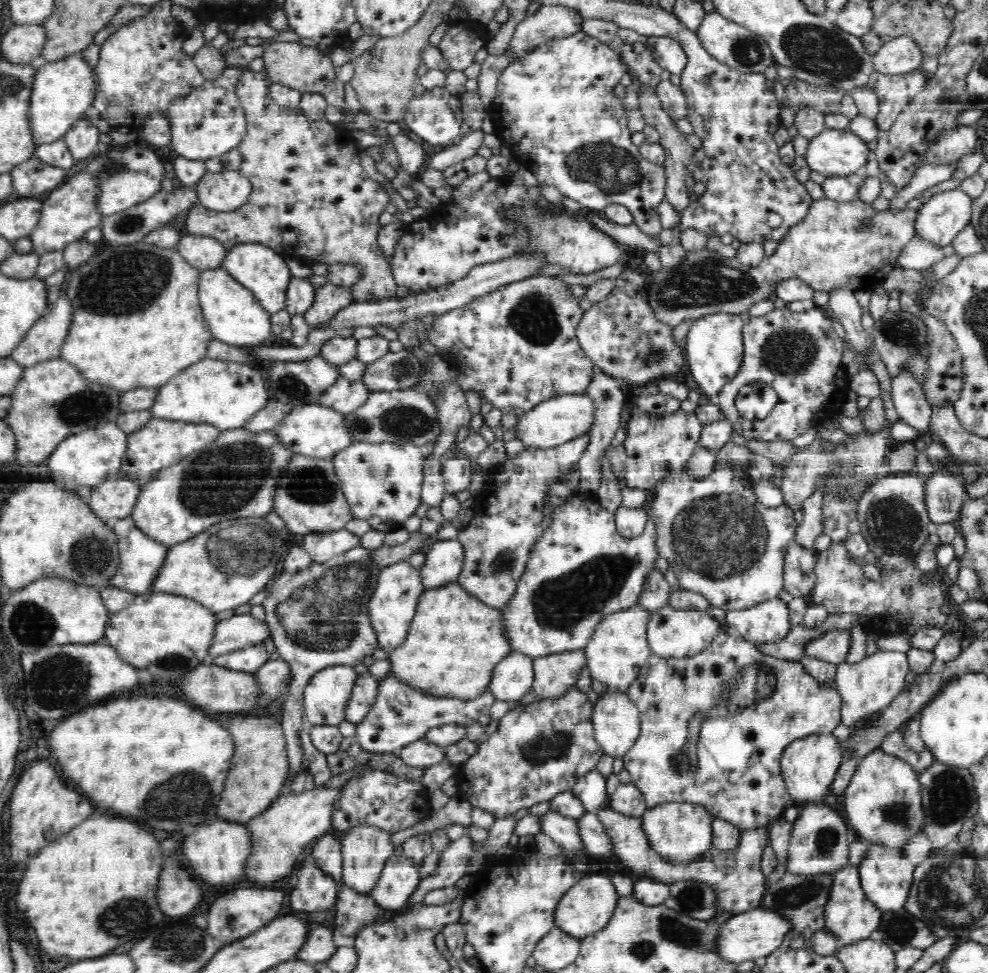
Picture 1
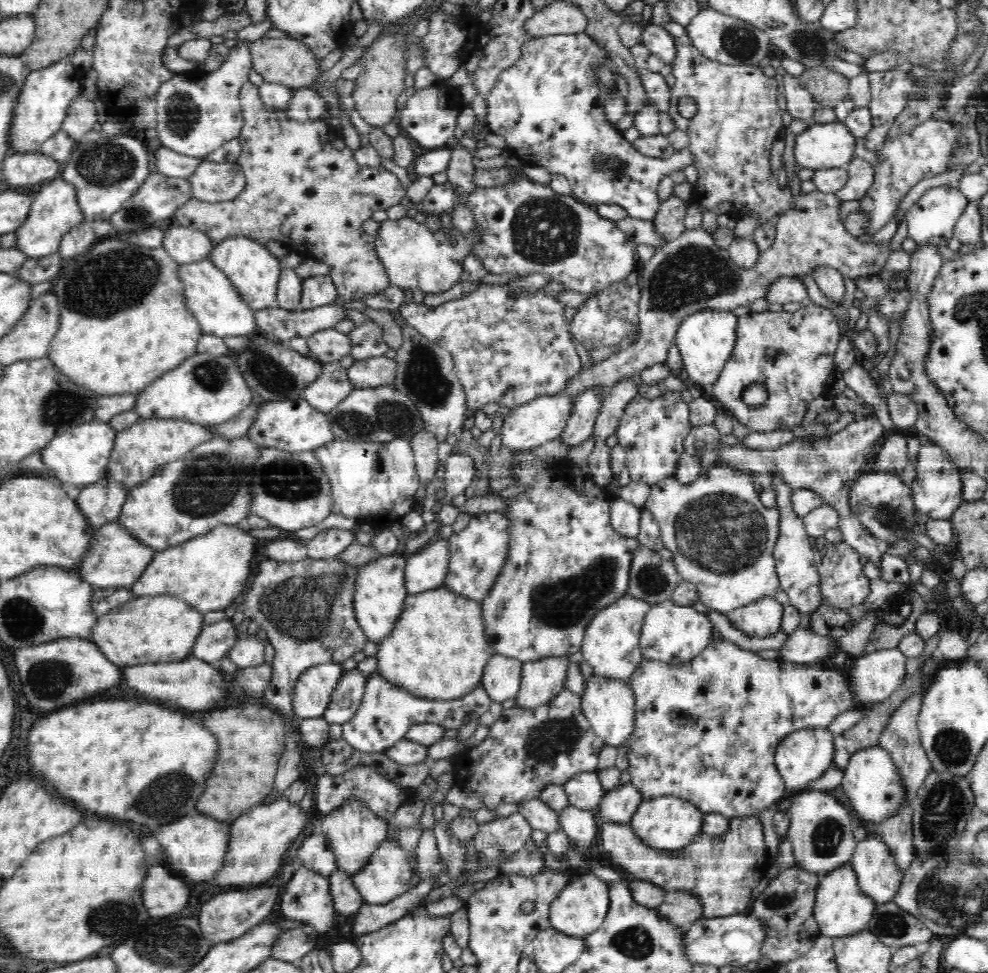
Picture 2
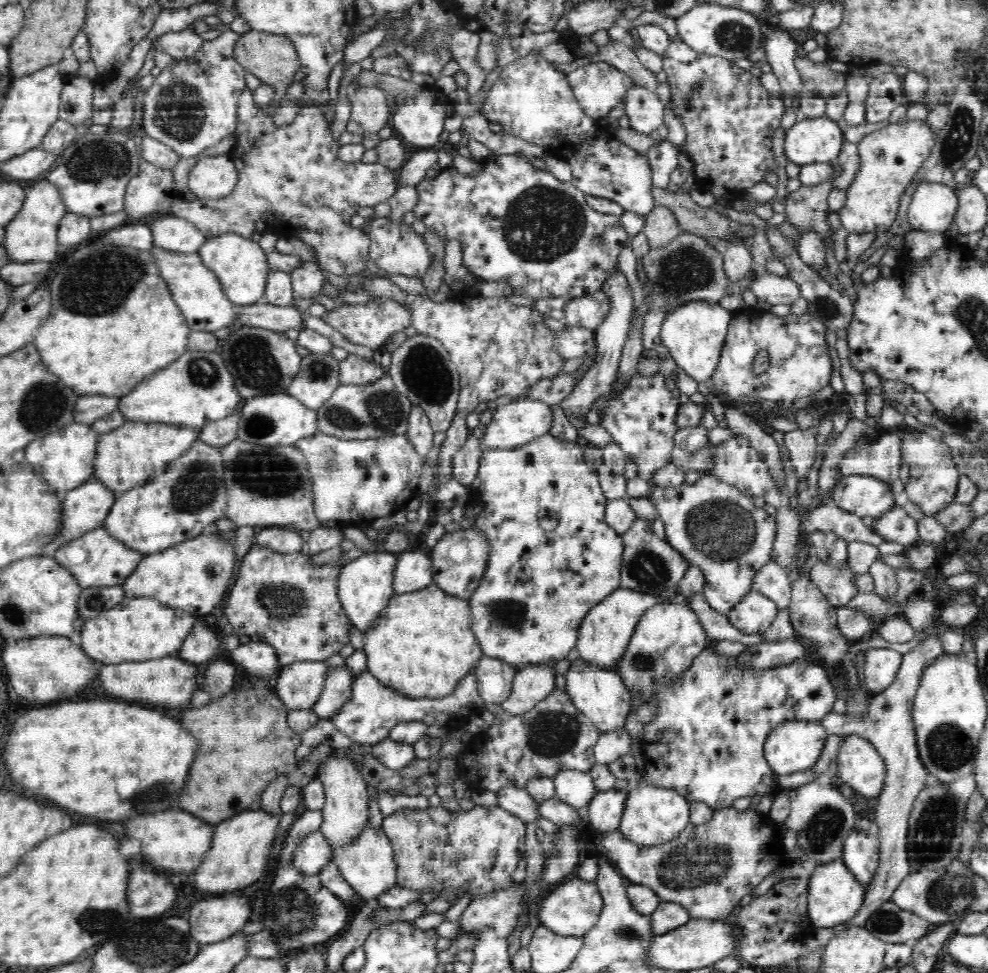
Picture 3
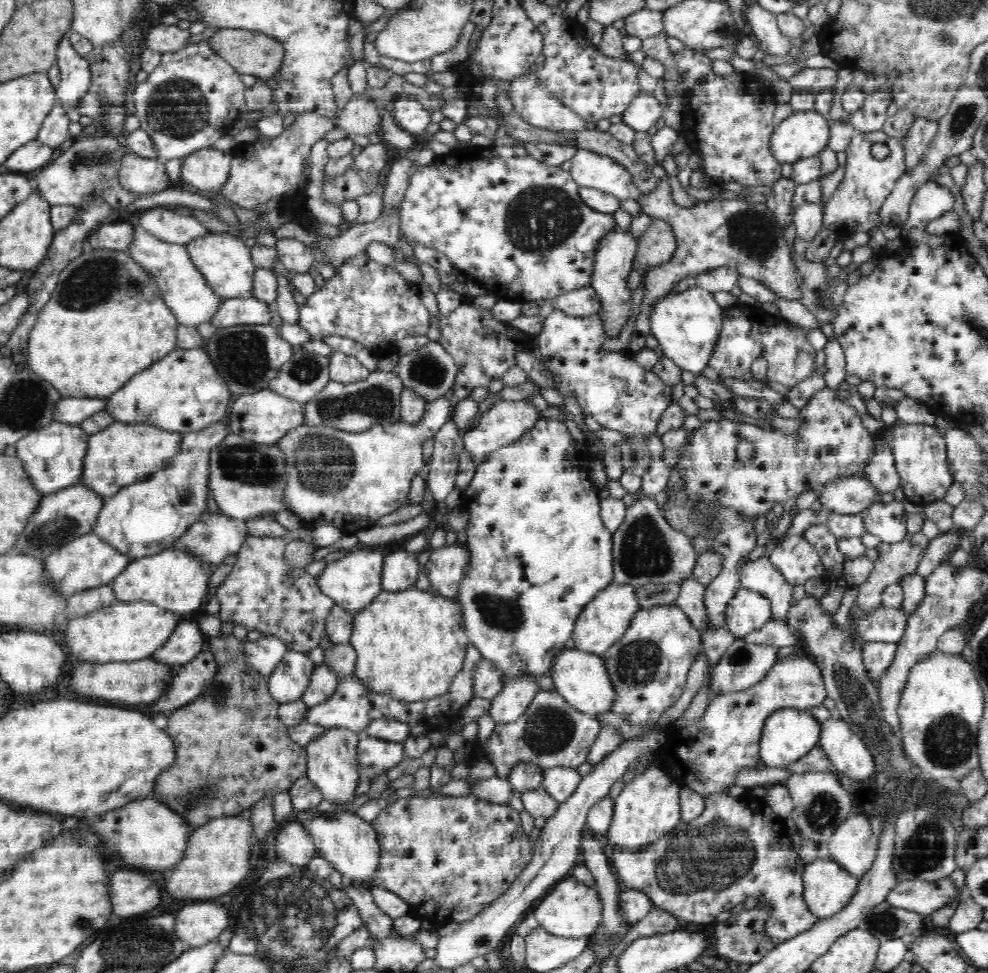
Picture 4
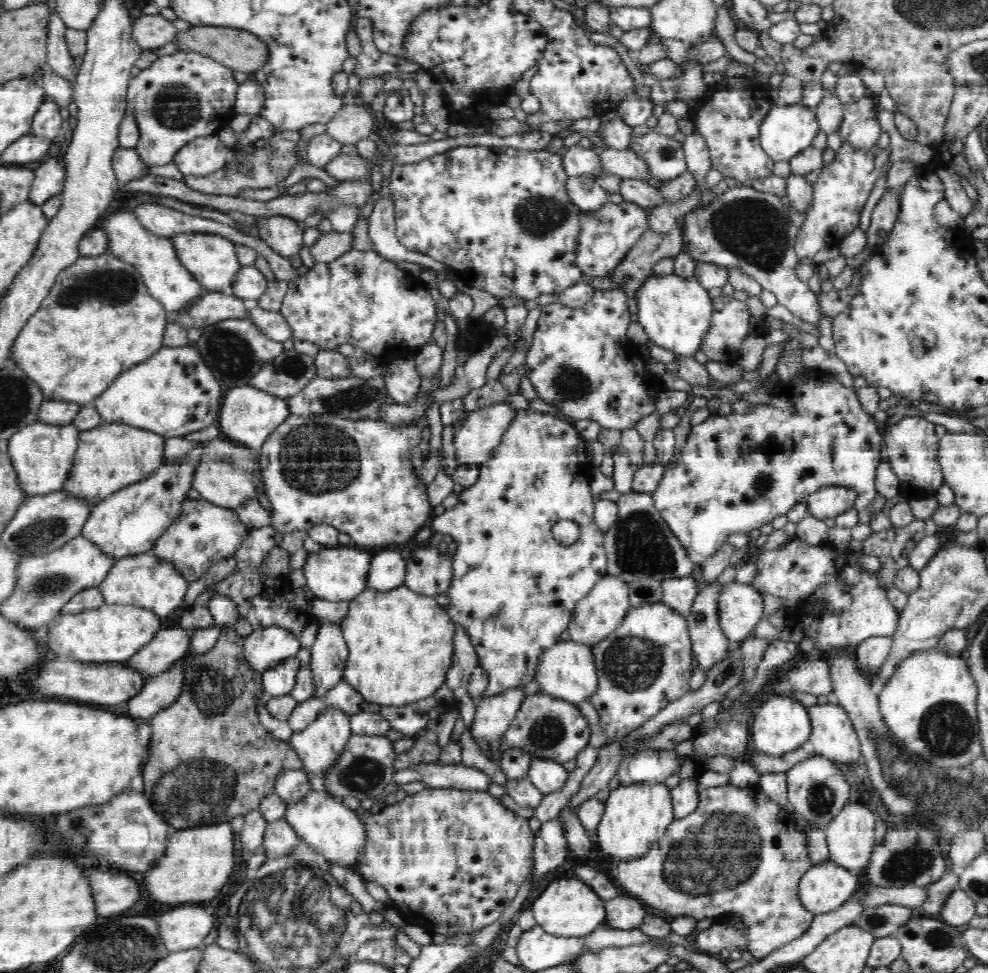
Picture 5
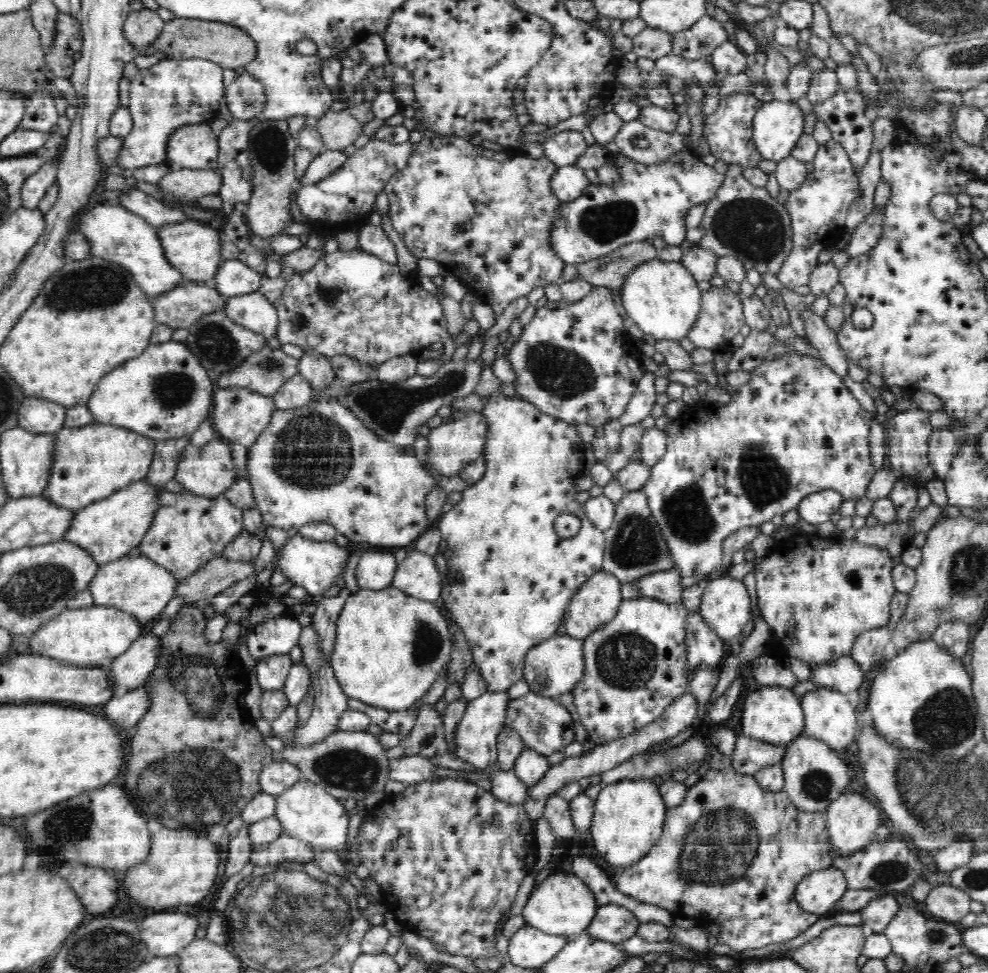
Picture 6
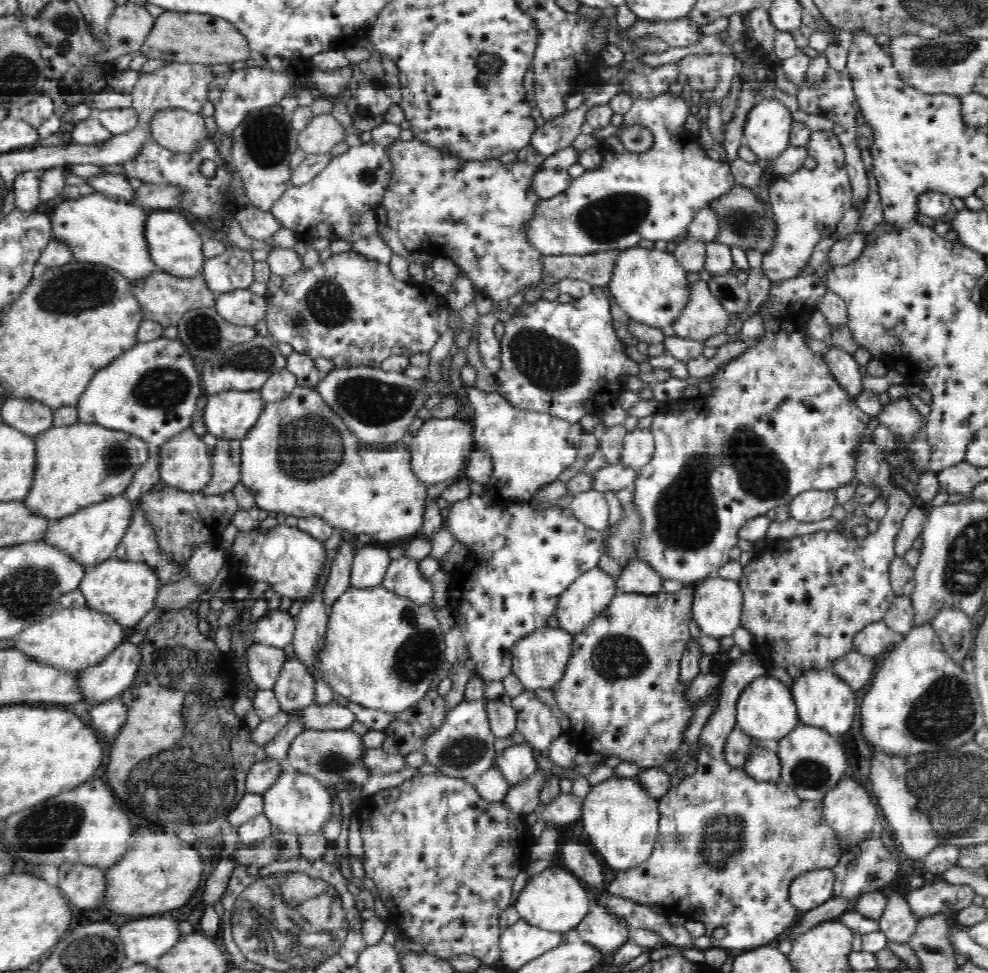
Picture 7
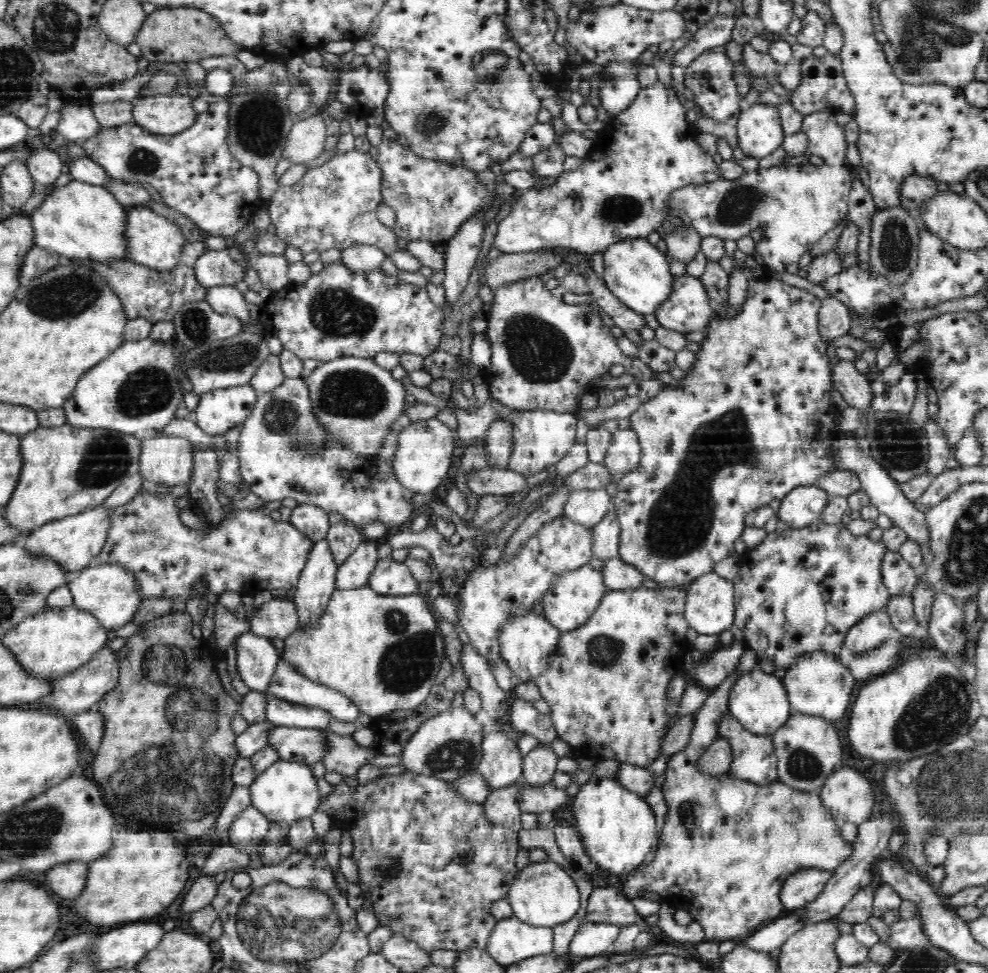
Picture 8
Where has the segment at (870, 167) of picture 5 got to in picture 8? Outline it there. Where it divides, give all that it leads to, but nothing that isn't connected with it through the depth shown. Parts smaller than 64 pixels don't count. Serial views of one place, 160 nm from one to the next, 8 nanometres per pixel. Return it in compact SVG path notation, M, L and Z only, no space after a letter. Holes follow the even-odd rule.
M828 111L807 114L803 118L801 130L809 140L806 152L823 158L825 163L821 166L809 162L806 165L780 164L762 169L756 167L734 180L722 179L706 186L680 188L670 196L670 203L682 207L686 222L703 238L717 237L737 241L755 230L762 230L762 239L756 242L756 250L763 257L764 269L770 273L785 272L787 265L798 263L801 256L809 252L822 236L844 221L844 216L849 213L848 196L852 188L852 168L845 158L847 142L844 127L838 124L834 115Z

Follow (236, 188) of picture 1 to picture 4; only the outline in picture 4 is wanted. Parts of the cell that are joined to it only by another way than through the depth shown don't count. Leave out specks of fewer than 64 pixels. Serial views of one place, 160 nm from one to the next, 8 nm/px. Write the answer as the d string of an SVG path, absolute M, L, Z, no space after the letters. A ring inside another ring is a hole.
M213 148L202 149L183 158L179 175L197 190L223 194L223 188L230 178L232 161L230 152Z

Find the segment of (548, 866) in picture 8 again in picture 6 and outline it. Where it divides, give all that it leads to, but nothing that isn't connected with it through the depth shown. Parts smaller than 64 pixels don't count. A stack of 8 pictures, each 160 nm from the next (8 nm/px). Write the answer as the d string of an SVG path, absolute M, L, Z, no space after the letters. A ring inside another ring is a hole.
M566 874L548 876L527 901L521 915L528 925L548 934L570 938L586 932L597 917L599 907L593 890L581 878Z

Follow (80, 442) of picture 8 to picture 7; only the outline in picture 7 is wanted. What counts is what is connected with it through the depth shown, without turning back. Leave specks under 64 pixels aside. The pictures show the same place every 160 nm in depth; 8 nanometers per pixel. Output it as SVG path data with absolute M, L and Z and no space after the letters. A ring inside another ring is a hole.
M74 423L66 426L52 426L34 436L37 447L37 466L32 489L23 498L26 505L52 520L68 517L86 506L103 502L122 494L138 504L141 498L157 485L159 480L159 447L151 446L132 433L112 430L94 423Z

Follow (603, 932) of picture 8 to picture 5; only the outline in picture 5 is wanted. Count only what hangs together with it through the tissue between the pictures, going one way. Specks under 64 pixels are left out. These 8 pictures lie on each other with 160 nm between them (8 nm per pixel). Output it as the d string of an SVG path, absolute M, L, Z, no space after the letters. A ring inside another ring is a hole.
M623 891L605 901L605 905L607 910L605 922L622 930L638 929L650 910L640 899Z

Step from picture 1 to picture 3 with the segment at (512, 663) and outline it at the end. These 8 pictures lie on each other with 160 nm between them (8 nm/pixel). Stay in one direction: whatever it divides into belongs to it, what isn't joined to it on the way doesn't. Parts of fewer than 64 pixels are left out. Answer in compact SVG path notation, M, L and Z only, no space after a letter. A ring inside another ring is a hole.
M484 656L473 672L477 678L480 696L486 703L502 705L512 692L517 665L498 657Z

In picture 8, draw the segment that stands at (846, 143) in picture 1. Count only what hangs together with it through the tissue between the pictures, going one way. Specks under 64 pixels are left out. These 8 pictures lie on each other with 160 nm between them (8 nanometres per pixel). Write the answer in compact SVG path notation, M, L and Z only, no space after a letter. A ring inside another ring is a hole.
M753 104L737 118L738 148L749 157L764 158L778 148L785 137L778 107Z

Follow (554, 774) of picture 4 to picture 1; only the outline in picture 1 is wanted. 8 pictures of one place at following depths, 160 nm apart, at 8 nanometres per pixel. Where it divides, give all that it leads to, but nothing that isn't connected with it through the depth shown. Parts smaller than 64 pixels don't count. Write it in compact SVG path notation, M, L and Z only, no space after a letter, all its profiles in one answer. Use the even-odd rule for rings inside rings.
M595 768L576 782L572 792L584 803L588 812L592 813L608 804L608 781L608 778Z

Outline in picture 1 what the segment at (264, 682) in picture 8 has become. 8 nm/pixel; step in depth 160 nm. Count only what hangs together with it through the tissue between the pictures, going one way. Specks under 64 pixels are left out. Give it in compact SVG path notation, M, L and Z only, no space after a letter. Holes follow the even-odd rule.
M334 665L317 672L304 688L305 709L312 726L339 726L348 722L350 702L358 677L350 665Z

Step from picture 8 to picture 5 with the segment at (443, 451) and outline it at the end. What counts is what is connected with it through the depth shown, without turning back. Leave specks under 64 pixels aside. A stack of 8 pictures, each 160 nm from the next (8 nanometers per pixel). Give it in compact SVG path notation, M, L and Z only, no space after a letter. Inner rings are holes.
M507 401L469 413L453 438L457 461L478 466L486 462L518 417L520 409Z

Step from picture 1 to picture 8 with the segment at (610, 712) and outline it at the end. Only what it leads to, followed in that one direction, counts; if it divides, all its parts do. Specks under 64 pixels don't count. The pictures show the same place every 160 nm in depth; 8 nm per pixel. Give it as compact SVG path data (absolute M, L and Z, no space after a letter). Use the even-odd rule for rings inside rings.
M528 612L514 616L504 624L500 632L501 657L507 662L514 674L523 682L536 680L546 672L549 658L556 652L562 632L544 615Z

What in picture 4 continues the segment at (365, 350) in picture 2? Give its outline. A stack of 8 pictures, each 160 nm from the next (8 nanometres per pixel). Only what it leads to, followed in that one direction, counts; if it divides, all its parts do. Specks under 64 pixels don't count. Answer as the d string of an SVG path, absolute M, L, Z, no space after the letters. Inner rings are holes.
M363 252L346 261L335 277L325 281L324 288L307 298L306 306L300 308L298 324L316 339L337 335L354 339L370 350L394 350L398 340L424 334L432 325L419 291L391 267L373 262Z

